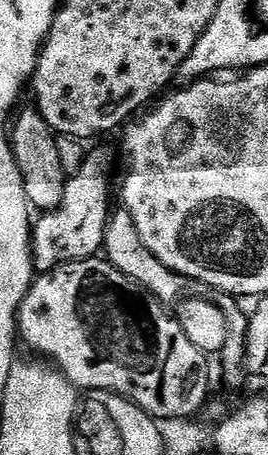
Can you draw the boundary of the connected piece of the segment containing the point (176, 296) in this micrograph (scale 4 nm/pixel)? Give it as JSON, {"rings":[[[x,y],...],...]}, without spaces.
{"rings":[[[124,206],[118,207],[118,212],[116,209],[110,215],[109,225],[105,231],[103,256],[104,259],[115,266],[115,270],[127,274],[127,278],[131,278],[136,284],[147,289],[160,304],[177,306],[186,297],[190,296],[219,306],[220,310],[223,311],[227,327],[224,348],[219,353],[219,360],[221,360],[223,366],[223,380],[231,388],[239,388],[244,384],[245,380],[247,381],[244,363],[246,360],[247,330],[249,329],[250,315],[247,310],[246,312],[243,310],[240,305],[242,303],[236,297],[219,291],[218,288],[207,286],[198,280],[188,281],[185,277],[180,276],[178,272],[172,272],[167,266],[163,266],[163,262],[159,262],[159,258],[155,258],[155,254],[151,254],[151,250],[147,250],[147,246],[143,246],[143,238],[139,238],[139,230],[135,230],[135,218],[131,218],[131,214]]]}

